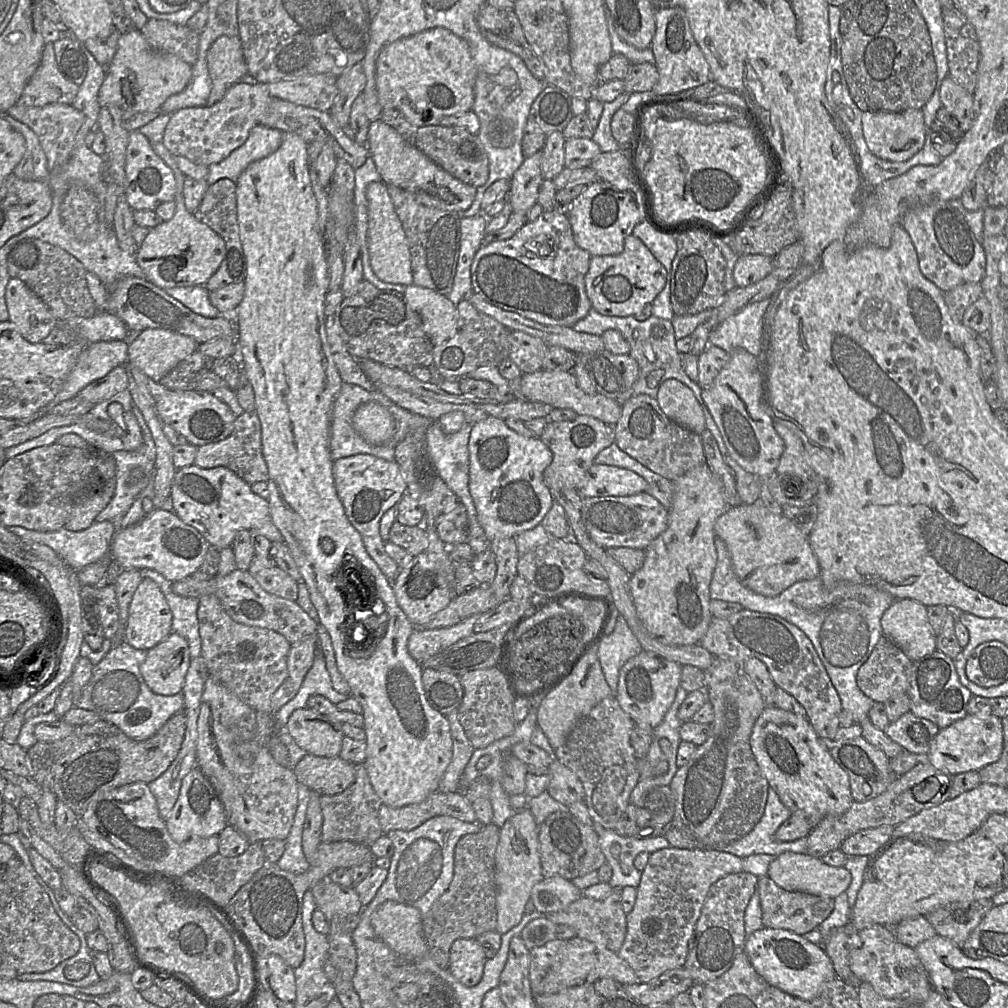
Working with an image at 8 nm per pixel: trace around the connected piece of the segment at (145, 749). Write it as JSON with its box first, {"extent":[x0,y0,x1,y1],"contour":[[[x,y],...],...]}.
{"extent":[27,711,187,818],"contour":[[[183,711],[174,714],[150,738],[136,741],[125,735],[114,724],[100,719],[91,724],[74,728],[73,732],[55,742],[37,742],[27,750],[30,760],[30,774],[27,778],[37,783],[42,789],[52,791],[58,800],[69,806],[81,818],[88,805],[105,792],[135,782],[150,783],[157,779],[176,758],[184,741],[187,717]]]}

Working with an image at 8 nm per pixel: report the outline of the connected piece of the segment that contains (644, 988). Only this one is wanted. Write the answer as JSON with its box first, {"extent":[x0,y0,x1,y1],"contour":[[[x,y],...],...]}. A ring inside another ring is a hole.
{"extent":[624,967,695,1006],"contour":[[[685,967],[669,970],[648,983],[624,985],[626,991],[644,1006],[671,1003],[674,997],[687,992],[695,984]]]}

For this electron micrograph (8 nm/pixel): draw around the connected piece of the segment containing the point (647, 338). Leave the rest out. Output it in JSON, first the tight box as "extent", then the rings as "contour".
{"extent":[572,309,728,456],"contour":[[[590,309],[587,315],[575,323],[572,328],[575,331],[597,336],[601,336],[607,330],[617,330],[628,342],[630,346],[629,355],[638,363],[639,374],[633,386],[627,392],[617,397],[616,401],[621,405],[621,408],[625,401],[638,394],[646,394],[655,398],[661,383],[668,379],[679,380],[693,391],[703,410],[706,428],[717,441],[721,454],[723,456],[727,455],[728,450],[724,444],[719,428],[715,424],[711,413],[702,399],[702,388],[698,385],[697,381],[691,380],[683,369],[683,354],[676,348],[677,339],[675,338],[672,320],[665,320],[652,315],[645,321],[639,321],[635,319],[634,316],[606,316],[598,313],[594,309]]]}

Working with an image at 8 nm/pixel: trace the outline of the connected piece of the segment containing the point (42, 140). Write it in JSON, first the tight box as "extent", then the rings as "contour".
{"extent":[7,103,85,173],"contour":[[[52,103],[41,107],[11,106],[7,112],[19,122],[29,126],[37,135],[39,143],[47,158],[47,167],[50,173],[61,170],[71,156],[76,144],[76,136],[85,122],[85,115],[70,104]]]}

